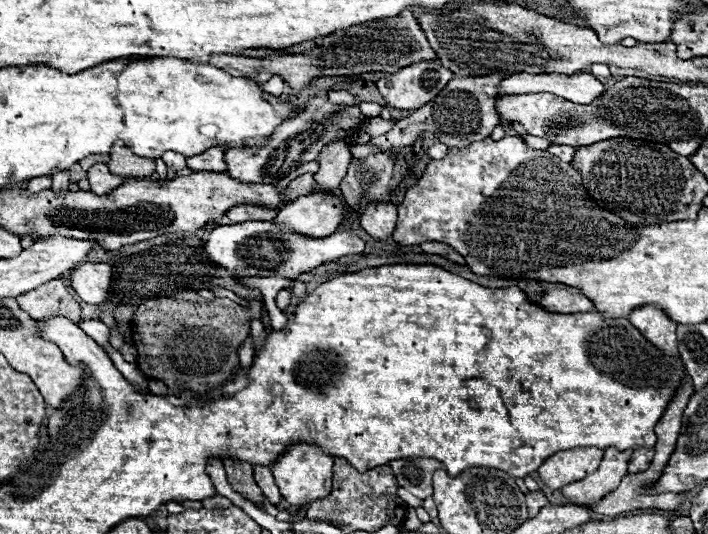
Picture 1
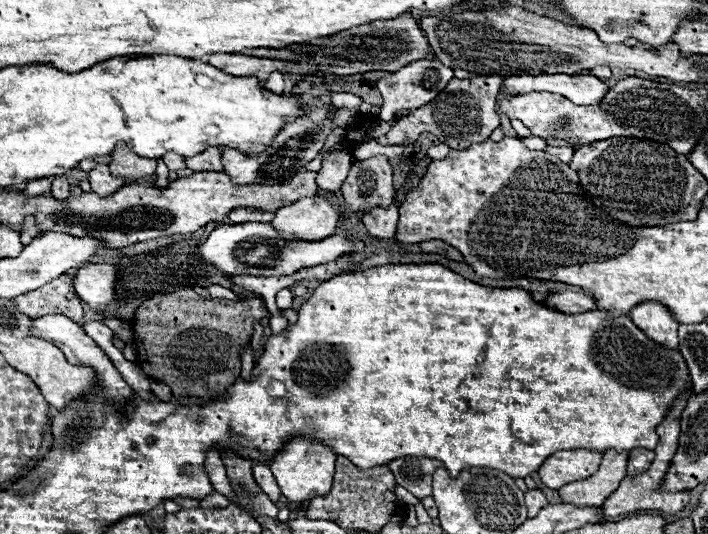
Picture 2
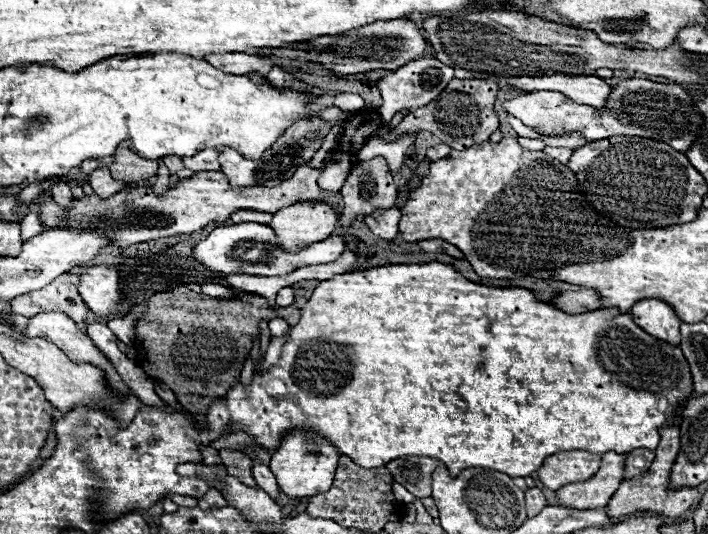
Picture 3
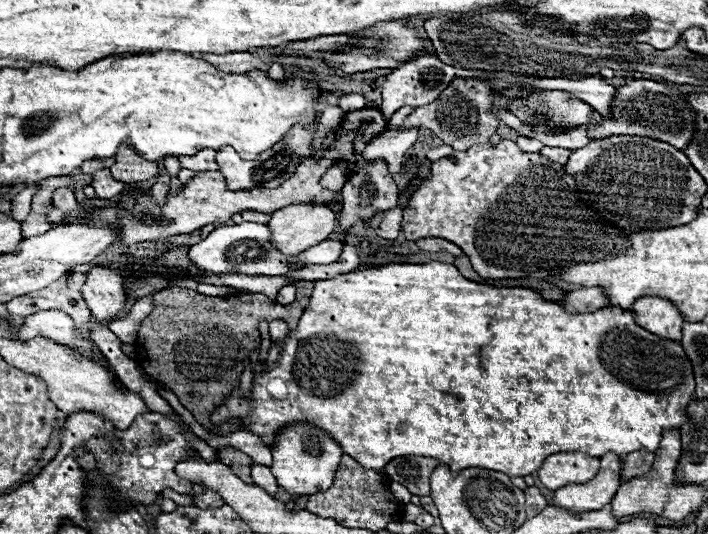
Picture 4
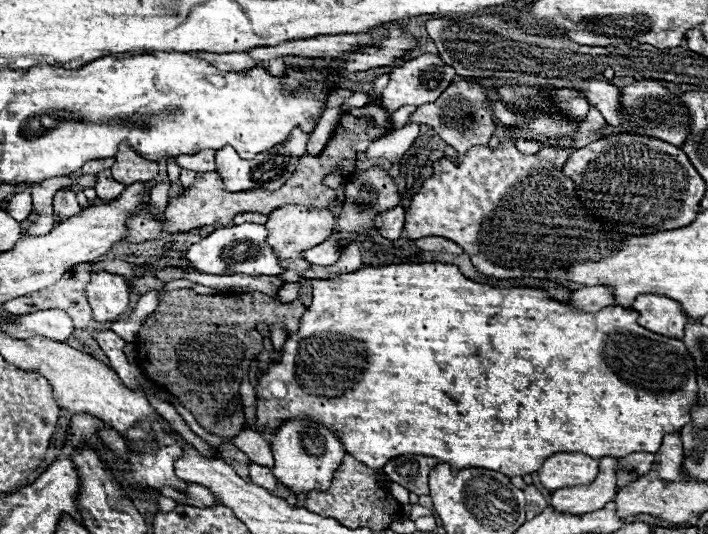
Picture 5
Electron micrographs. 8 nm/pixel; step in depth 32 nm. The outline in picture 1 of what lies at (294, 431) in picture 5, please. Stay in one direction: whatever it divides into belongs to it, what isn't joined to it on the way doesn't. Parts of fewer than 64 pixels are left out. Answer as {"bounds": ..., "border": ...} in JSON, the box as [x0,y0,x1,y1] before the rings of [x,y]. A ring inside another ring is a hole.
{"bounds":[272,444,334,506],"border":[[[294,444],[286,450],[284,456],[276,460],[272,466],[272,474],[280,488],[280,494],[290,506],[304,506],[314,500],[322,500],[332,492],[332,466],[334,458],[324,454],[318,446],[310,444]]]}

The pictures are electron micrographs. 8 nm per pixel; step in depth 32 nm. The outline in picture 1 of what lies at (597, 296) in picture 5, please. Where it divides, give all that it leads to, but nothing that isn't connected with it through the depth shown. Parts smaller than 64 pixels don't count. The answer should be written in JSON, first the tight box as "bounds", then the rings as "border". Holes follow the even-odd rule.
{"bounds":[536,290,594,314],"border":[[[546,290],[540,300],[536,300],[546,312],[558,314],[574,314],[574,312],[590,312],[594,310],[592,302],[584,294],[572,294],[566,290]]]}

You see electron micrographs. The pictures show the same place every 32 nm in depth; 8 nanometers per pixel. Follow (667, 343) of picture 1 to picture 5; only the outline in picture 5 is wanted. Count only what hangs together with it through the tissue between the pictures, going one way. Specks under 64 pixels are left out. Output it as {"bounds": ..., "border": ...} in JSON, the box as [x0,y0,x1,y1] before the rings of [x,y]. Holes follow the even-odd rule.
{"bounds":[632,294,686,338],"border":[[[644,294],[634,300],[632,308],[638,312],[638,324],[646,326],[646,330],[664,334],[668,338],[682,338],[686,316],[674,300],[666,296]]]}

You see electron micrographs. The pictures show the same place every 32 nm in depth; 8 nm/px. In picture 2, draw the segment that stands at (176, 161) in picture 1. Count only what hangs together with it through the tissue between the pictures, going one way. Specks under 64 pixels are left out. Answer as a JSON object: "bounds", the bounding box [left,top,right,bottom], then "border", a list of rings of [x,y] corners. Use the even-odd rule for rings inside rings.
{"bounds":[162,152,186,170],"border":[[[170,152],[170,154],[164,154],[162,160],[166,162],[166,166],[168,166],[170,170],[182,170],[182,168],[186,168],[186,164],[184,164],[184,156],[180,156],[180,154]]]}

